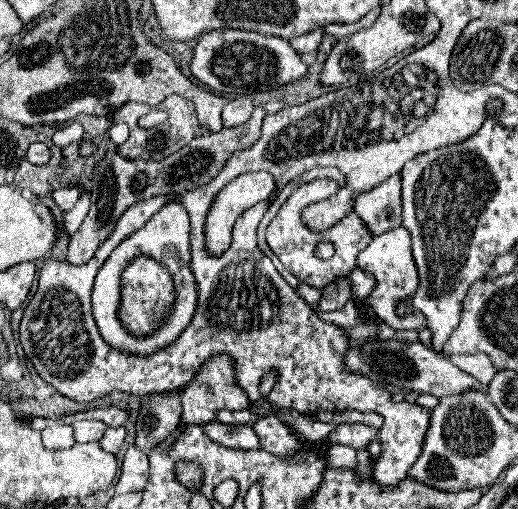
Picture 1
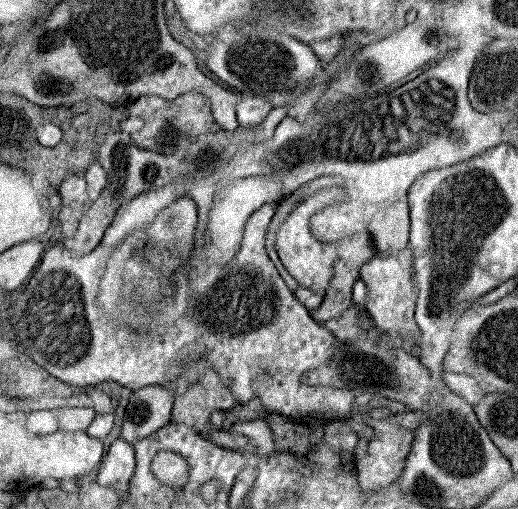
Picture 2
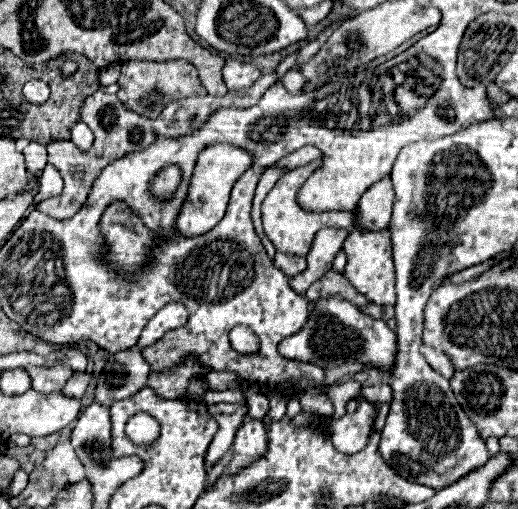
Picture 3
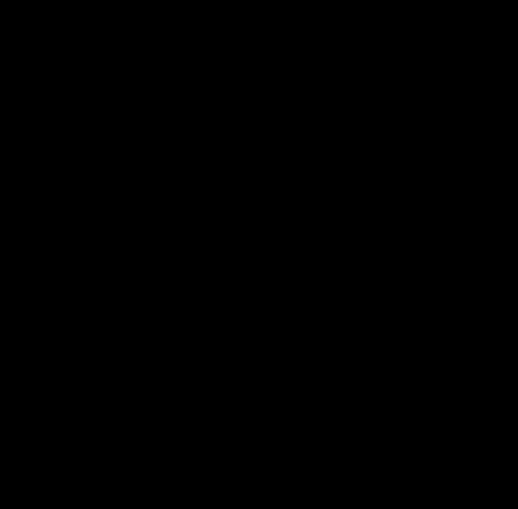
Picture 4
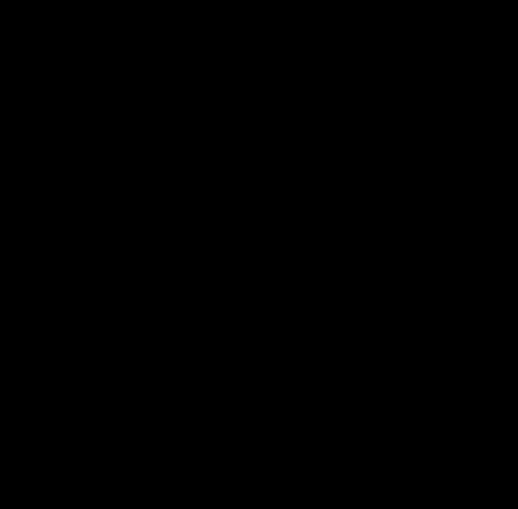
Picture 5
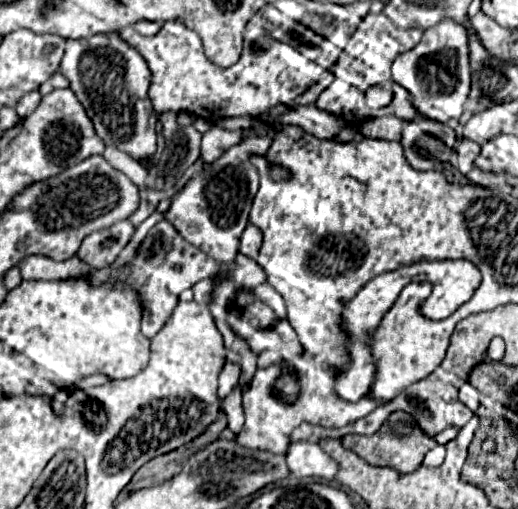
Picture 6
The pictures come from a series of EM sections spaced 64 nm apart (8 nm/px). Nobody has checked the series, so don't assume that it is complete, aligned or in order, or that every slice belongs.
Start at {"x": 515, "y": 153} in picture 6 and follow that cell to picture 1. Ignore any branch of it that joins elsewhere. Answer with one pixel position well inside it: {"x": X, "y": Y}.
{"x": 86, "y": 432}

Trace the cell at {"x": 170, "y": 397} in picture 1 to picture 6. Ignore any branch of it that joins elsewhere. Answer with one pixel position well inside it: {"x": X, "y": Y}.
{"x": 426, "y": 142}

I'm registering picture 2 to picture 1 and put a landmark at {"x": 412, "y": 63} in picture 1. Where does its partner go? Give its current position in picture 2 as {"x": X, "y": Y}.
{"x": 433, "y": 79}

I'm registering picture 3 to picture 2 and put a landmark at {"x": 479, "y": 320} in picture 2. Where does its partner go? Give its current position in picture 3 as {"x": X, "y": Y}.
{"x": 459, "y": 296}

